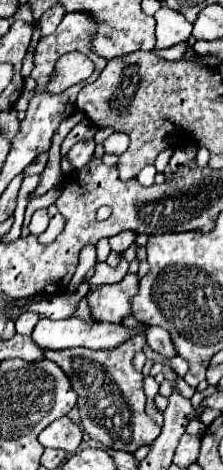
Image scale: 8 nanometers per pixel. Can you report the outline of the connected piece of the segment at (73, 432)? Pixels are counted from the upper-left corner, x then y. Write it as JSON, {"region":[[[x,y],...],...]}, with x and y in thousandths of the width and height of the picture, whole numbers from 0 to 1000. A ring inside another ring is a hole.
{"region":[[[274,887],[184,917],[175,943],[193,951],[283,955],[291,964],[336,964],[354,955],[363,930],[372,930],[372,921],[363,921],[354,904],[336,904],[309,887]]]}

